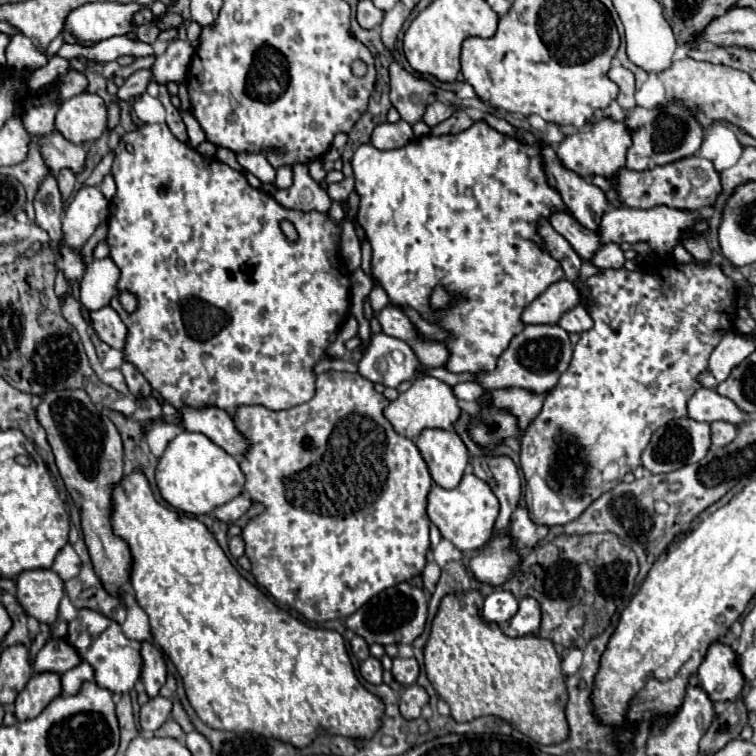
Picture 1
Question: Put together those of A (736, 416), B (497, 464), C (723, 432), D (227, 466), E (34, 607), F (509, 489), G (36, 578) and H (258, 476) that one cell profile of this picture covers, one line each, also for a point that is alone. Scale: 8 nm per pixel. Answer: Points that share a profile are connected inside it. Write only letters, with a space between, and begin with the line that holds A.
A
B F
C
D
E G
H

